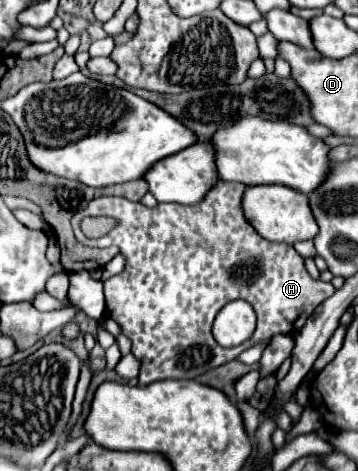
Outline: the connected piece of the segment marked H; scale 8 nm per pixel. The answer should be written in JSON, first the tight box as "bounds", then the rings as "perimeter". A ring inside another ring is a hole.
{"bounds":[72,182,336,386],"perimeter":[[[218,182],[208,196],[196,206],[184,204],[158,204],[156,208],[146,208],[140,202],[130,202],[126,198],[116,196],[100,196],[88,202],[88,206],[72,216],[72,228],[76,238],[86,246],[110,246],[116,244],[120,252],[126,256],[126,268],[118,276],[112,276],[104,282],[106,294],[106,316],[118,322],[122,334],[132,342],[132,354],[140,362],[138,384],[146,386],[156,380],[194,380],[200,374],[218,368],[234,358],[238,358],[244,350],[258,346],[260,342],[270,340],[274,334],[292,334],[294,322],[304,312],[304,322],[312,310],[324,302],[324,298],[332,296],[336,290],[330,282],[314,280],[306,266],[304,258],[290,244],[268,242],[256,234],[252,224],[244,218],[242,210],[242,194],[244,186],[238,182]],[[84,216],[112,216],[120,224],[98,240],[90,240],[80,230],[80,220]],[[236,298],[244,298],[252,304],[258,316],[256,332],[250,340],[240,344],[240,348],[222,348],[216,344],[210,328],[218,310]]]}

